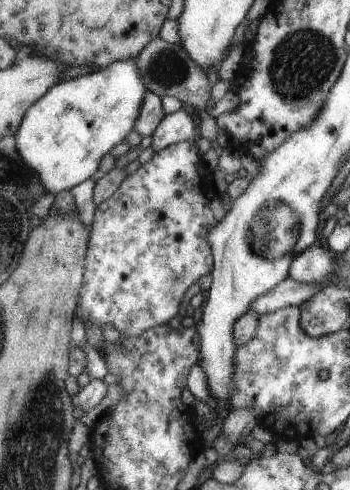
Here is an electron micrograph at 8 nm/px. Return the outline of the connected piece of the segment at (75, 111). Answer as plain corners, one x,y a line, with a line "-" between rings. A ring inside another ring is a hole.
116,60
96,72
52,86
24,116
16,143
24,162
40,174
46,193
56,196
94,176
100,158
135,125
147,87
134,60

